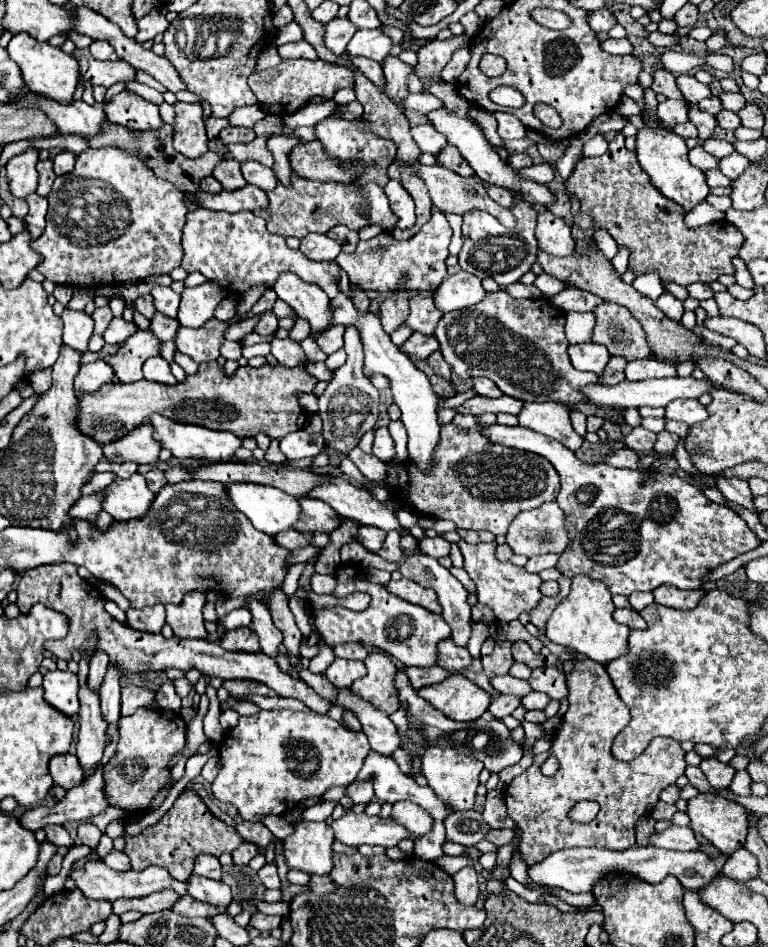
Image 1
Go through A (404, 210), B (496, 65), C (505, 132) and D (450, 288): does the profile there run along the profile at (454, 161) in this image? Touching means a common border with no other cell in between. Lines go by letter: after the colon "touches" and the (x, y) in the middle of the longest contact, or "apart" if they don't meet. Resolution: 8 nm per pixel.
A: apart
B: apart
C: apart
D: apart

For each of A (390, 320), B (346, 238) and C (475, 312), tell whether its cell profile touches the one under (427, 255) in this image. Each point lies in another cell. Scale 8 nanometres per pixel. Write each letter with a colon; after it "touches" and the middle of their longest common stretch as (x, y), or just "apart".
A: touches (398, 290)
B: touches (352, 251)
C: apart

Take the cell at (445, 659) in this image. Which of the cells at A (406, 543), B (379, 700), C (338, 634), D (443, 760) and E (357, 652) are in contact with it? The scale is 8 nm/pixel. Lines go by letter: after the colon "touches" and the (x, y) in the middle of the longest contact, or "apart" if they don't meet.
A: touches (456, 643)
B: apart
C: touches (436, 648)
D: apart
E: apart

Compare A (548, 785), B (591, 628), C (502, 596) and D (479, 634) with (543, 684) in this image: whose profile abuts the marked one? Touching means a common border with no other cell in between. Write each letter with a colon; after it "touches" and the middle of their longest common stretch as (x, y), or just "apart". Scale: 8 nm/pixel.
A: touches (566, 685)
B: apart
C: apart
D: apart

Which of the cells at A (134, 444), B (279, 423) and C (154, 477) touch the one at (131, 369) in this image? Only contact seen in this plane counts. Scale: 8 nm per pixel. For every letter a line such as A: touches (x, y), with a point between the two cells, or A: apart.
A: apart
B: touches (131, 382)
C: apart

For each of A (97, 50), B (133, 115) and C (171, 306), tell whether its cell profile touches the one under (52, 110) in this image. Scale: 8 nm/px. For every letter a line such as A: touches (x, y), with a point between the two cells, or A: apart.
A: apart
B: touches (104, 112)
C: apart

